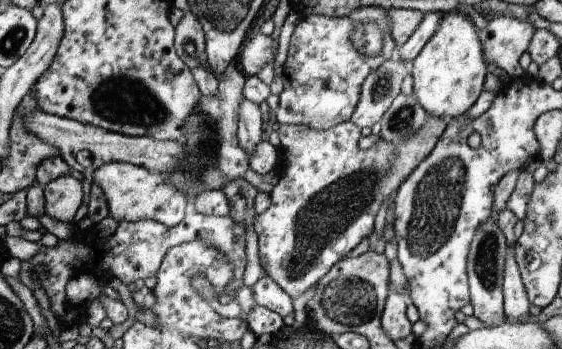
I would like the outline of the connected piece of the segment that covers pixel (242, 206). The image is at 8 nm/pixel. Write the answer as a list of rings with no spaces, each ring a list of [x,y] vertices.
[[[239,178],[230,181],[221,190],[232,205],[229,215],[239,221],[245,228],[254,225],[254,219],[257,216],[254,212],[254,201],[258,194],[257,188],[244,178]]]

